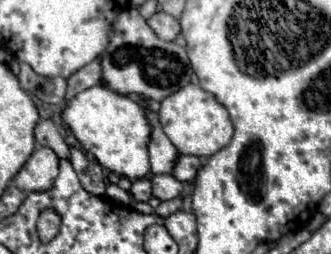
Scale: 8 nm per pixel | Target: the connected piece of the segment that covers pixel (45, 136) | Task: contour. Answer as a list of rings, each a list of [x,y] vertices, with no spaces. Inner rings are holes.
[[[39,120],[35,126],[35,140],[39,146],[47,146],[51,148],[59,158],[67,158],[69,156],[69,146],[63,142],[57,126],[53,124],[53,120]]]

